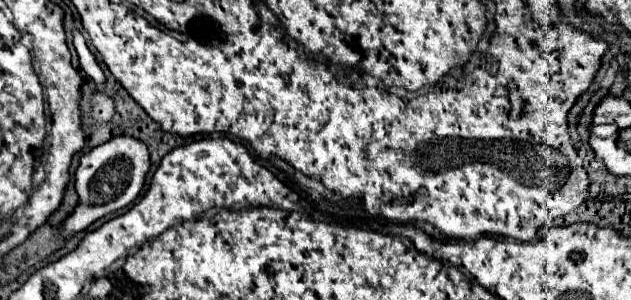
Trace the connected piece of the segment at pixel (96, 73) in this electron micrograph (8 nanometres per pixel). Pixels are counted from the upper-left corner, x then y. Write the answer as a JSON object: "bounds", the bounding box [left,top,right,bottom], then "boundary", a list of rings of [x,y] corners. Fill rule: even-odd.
{"bounds":[72,28,104,82],"boundary":[[[74,28],[74,30],[72,30],[72,36],[74,36],[76,52],[78,52],[78,56],[80,56],[80,66],[82,66],[82,70],[84,70],[94,82],[104,82],[104,72],[102,72],[102,68],[98,66],[96,58],[92,56],[92,52],[88,50],[82,34]]]}

